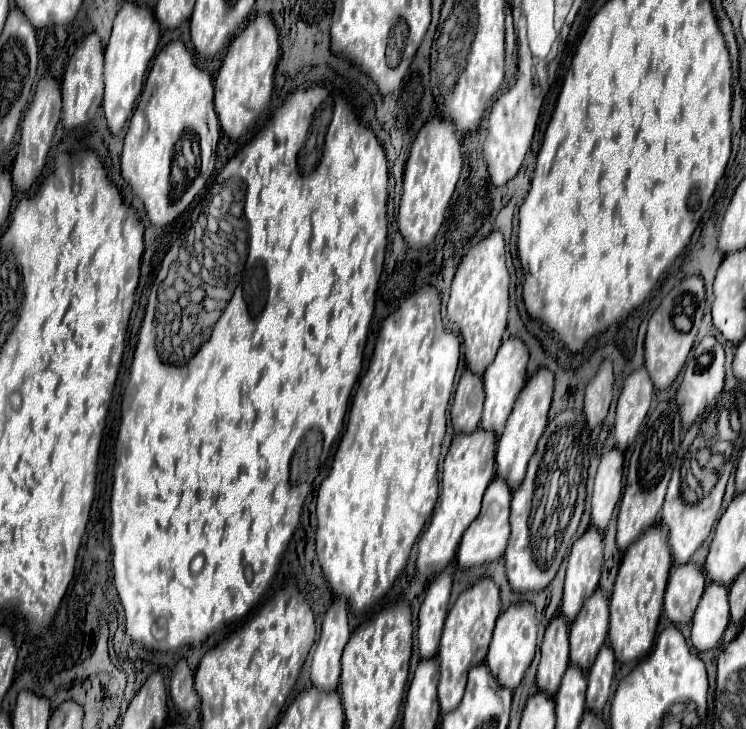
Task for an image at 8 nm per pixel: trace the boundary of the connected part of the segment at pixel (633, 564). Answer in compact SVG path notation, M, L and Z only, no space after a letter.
M656 524L648 528L626 550L616 576L614 592L610 596L608 638L618 662L632 662L644 658L650 652L654 644L656 624L662 612L662 598L664 598L670 566L672 566L672 552L668 546L668 530L664 524Z

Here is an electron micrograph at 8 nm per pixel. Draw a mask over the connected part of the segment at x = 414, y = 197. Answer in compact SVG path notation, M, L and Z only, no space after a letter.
M430 118L418 132L414 146L410 150L410 158L404 168L404 190L398 208L398 228L408 246L414 250L422 250L432 244L436 238L440 224L444 222L444 214L448 202L455 191L462 170L462 142L456 136L454 124L444 118Z

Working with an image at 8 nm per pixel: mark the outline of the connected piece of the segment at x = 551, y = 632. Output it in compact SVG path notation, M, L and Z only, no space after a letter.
M562 614L550 620L544 632L540 654L542 658L538 664L536 684L542 692L554 696L560 686L562 674L568 668L568 622Z

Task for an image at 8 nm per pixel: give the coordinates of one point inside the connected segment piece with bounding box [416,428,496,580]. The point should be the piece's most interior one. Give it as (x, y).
(468, 468)

